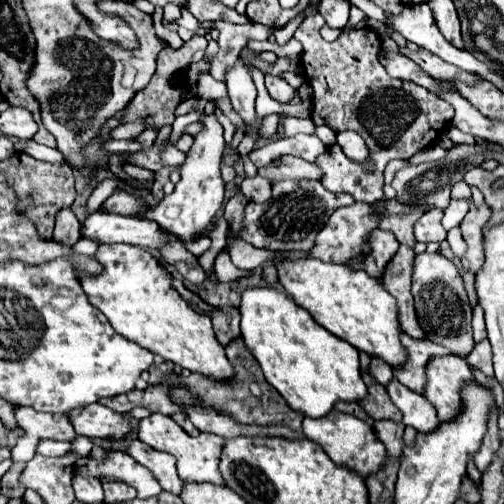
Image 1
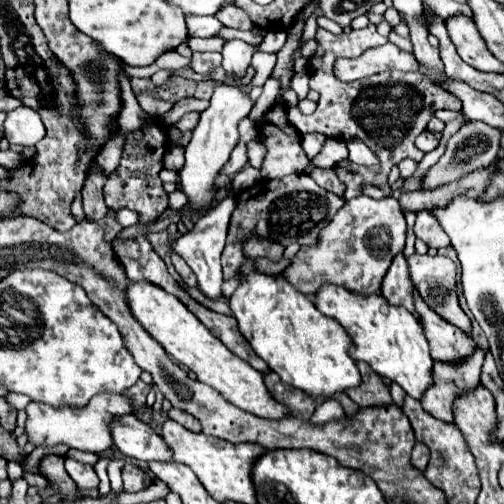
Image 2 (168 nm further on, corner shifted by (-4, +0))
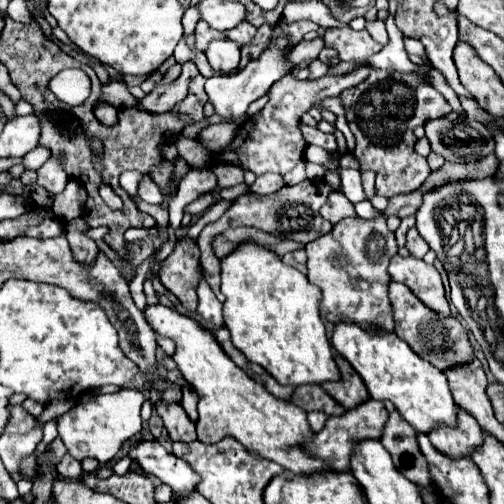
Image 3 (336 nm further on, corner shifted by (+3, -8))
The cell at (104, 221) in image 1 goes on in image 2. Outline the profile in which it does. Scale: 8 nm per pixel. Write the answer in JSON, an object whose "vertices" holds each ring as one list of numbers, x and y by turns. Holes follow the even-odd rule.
{"vertices":[[227,196,223,198,219,204,215,204,211,210,207,210,199,222,195,222,193,230,187,232,185,236,181,236,179,240,175,240,173,244,173,252,177,252,179,256,183,256,183,260,189,264,189,268,195,272,197,276,197,288,211,300,219,300,221,294,221,284,223,284,223,274,221,274,221,252,225,246,225,238,227,238,227,224,231,218,231,212,235,208,235,196]]}

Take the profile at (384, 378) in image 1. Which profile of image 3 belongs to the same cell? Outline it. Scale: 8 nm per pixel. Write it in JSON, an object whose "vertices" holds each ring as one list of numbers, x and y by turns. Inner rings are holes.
{"vertices":[[394,410,390,414,390,420,384,428,380,442,390,452,396,468,408,480,422,484,422,486,432,486,432,480,428,474,428,464,416,442,416,430,400,416,400,412]]}

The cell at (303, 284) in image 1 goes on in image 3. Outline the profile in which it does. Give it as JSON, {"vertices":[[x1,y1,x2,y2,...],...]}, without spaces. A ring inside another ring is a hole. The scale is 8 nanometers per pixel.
{"vertices":[[342,320,334,324,332,346,362,376,370,396,374,400,390,400,416,432,430,432,440,422,454,426,456,404,446,376,434,364,420,360,420,356,416,356,416,352,412,352,412,348,408,348,408,344,394,332,380,332,380,328,360,328,360,324,356,326]]}

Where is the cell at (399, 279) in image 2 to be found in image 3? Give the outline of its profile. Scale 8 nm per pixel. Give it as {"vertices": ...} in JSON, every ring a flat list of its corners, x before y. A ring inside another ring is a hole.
{"vertices":[[390,282,390,292,388,296,392,298,392,312,396,320,394,332,410,344,410,348,430,364,434,364,440,370,446,370,456,364,466,364,472,360,474,350,468,342,464,326,454,318,454,316,436,316,436,312,428,310,404,284]]}

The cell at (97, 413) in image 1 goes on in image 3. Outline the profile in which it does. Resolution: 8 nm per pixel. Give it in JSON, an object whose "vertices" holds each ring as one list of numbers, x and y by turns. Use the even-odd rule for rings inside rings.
{"vertices":[[138,440,130,444,128,456,146,474,152,474,160,482,168,484,174,494,186,494,196,490,198,476,194,474,194,470,184,460,168,452,158,440]]}

